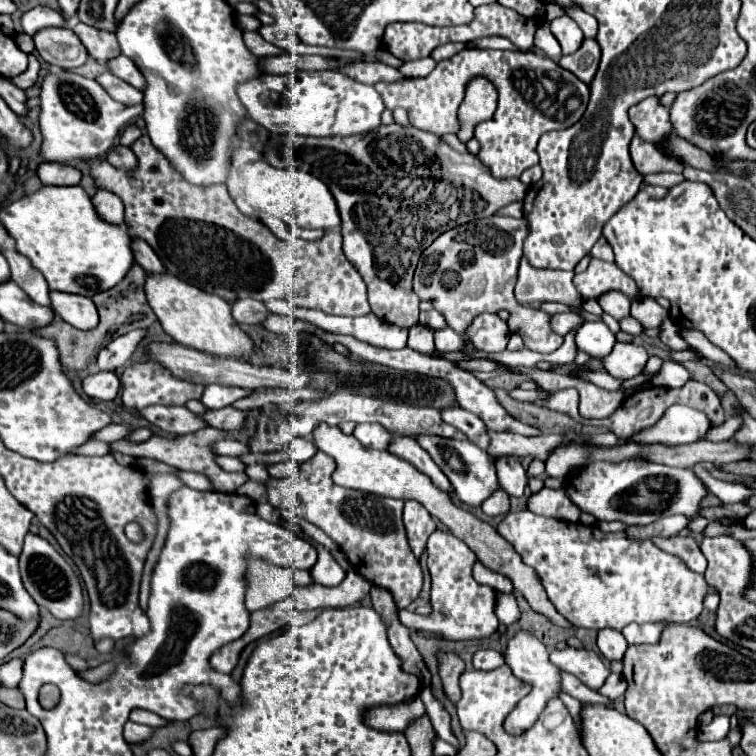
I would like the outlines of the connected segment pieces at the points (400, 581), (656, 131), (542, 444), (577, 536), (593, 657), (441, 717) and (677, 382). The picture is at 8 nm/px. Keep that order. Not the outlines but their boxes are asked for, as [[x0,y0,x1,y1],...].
[[266,451,424,609],[628,97,672,145],[488,433,562,461],[498,509,716,631],[550,647,610,689],[419,686,458,747],[652,361,692,389]]

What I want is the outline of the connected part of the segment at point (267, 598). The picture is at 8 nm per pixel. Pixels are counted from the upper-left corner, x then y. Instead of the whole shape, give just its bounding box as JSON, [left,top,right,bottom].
[244,559,292,613]

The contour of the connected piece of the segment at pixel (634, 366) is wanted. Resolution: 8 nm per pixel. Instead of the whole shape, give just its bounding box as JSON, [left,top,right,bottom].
[600,341,648,379]

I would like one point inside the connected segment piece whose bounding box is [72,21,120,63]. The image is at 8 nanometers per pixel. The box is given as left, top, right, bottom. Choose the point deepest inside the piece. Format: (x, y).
(101, 45)

